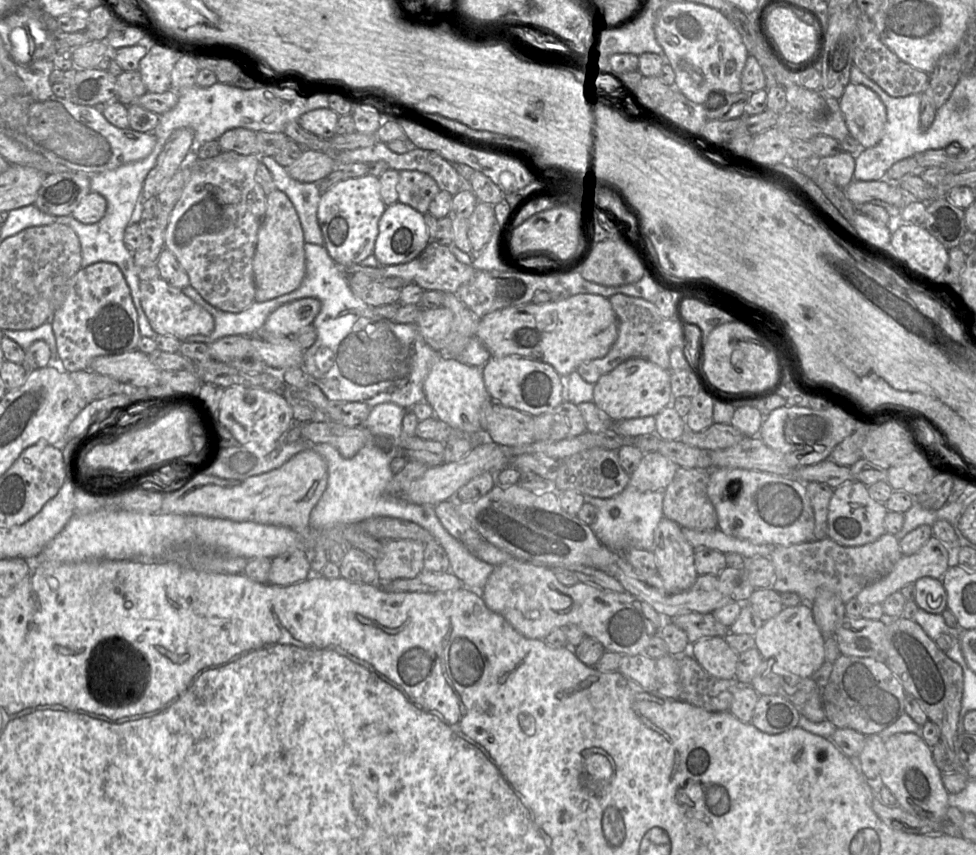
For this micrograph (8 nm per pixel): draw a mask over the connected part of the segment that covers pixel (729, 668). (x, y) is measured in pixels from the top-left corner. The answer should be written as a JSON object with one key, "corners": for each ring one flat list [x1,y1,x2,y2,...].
{"corners":[[725,637,701,638,690,646,688,653,712,676,735,678,738,653,729,646]]}

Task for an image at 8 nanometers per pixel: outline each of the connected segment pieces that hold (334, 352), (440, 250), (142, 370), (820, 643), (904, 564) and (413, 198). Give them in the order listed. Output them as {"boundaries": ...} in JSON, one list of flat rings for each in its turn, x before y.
{"boundaries":[[[261,155,260,161,271,172,276,189,289,197,300,219,306,255,304,280,296,290,268,301,254,301,238,313,212,306,189,284,181,289,182,292,212,315,214,328,209,335,195,334,184,341,210,345,225,336,249,336,263,329,268,316,278,307,302,298,316,298,321,301,321,310,312,323,317,331,317,340,304,351,302,361,302,368,310,383,319,386,331,402,356,401,373,406,362,425,376,437,398,439,402,433,406,408,426,399,423,389,425,378,445,354,427,344,416,323,400,324,386,319,376,314,373,307,354,296,324,246,317,218,322,195,318,184,295,180,273,156]],[[431,241,424,251,405,264,381,266,386,277,401,277,424,291,455,293,476,269,457,260,447,245]],[[137,349,96,356,90,361,88,369,120,383,146,388,159,383,161,372,147,354]],[[800,603,784,607,780,613,767,620,755,635,755,646,764,660,801,677,811,677,825,662,825,638,816,625,811,606]],[[932,536,916,553,902,555,893,569,854,598,860,604,881,604,889,595,922,577,941,579,948,569,948,549]],[[399,171,398,202,426,214,434,197,441,191,436,181,419,171]]]}

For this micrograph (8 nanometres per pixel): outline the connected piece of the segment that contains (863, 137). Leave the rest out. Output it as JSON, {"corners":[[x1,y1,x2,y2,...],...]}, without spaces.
{"corners":[[850,82,839,103,850,135,864,148,875,146,887,120,886,107,878,94,865,85]]}

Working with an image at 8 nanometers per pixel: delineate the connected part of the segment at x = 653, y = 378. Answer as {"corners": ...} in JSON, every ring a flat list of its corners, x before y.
{"corners":[[630,358,599,378,594,384,592,401,616,422,656,416,669,406,673,399,670,370,662,369,643,358]]}

